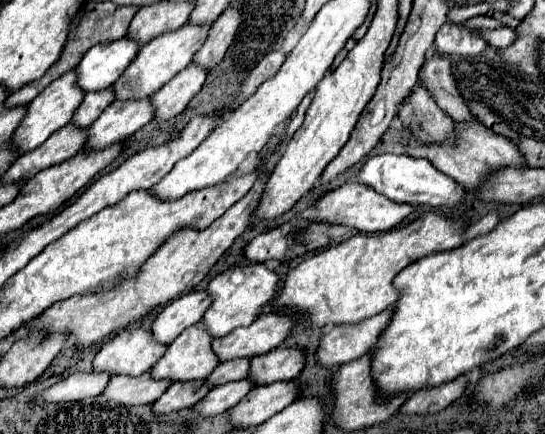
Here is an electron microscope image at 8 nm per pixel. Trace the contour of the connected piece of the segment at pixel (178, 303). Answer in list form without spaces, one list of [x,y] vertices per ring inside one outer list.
[[[193,290],[173,300],[153,320],[153,326],[151,326],[153,340],[163,346],[169,346],[185,328],[197,324],[203,318],[209,304],[211,304],[211,298],[203,290],[201,292]]]

